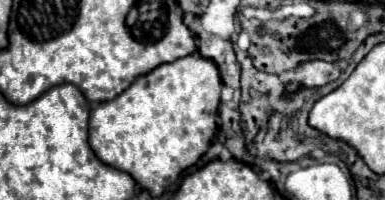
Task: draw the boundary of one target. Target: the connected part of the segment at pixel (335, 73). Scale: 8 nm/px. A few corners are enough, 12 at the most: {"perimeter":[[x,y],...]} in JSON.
{"perimeter":[[311,60],[295,70],[287,92],[337,80],[335,62]]}

